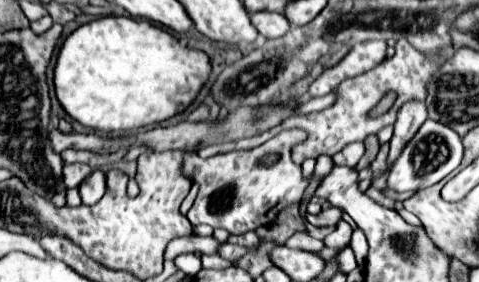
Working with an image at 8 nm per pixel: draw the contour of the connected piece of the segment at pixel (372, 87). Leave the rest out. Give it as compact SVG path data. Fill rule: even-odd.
M397 40L395 44L395 56L393 58L385 58L379 66L375 66L373 70L361 74L361 76L355 76L355 78L349 78L345 82L341 82L337 86L337 100L333 106L325 108L325 110L319 110L319 112L311 112L311 114L299 114L299 116L293 116L293 118L287 118L281 126L269 130L269 132L263 132L261 136L257 138L251 138L251 140L243 140L243 142L229 142L229 144L223 144L223 146L211 146L211 148L205 148L199 152L199 156L203 158L209 158L209 156L215 156L215 154L223 154L223 152L231 152L231 150L243 150L243 148L253 148L253 146L259 146L263 142L267 142L269 138L273 138L281 128L303 128L307 130L309 138L307 142L299 144L293 148L293 162L295 164L303 164L303 160L307 158L319 158L321 154L327 154L327 156L333 156L337 154L341 148L345 148L349 142L357 142L357 140L365 140L369 134L375 134L379 132L383 126L389 126L389 124L395 124L395 114L399 110L399 106L411 98L419 98L419 100L425 100L425 94L427 94L427 82L433 74L435 66L429 64L427 58L423 58L423 54L419 54L407 40ZM385 92L397 92L397 100L395 104L385 112L381 114L379 118L367 118L367 112L383 98Z

